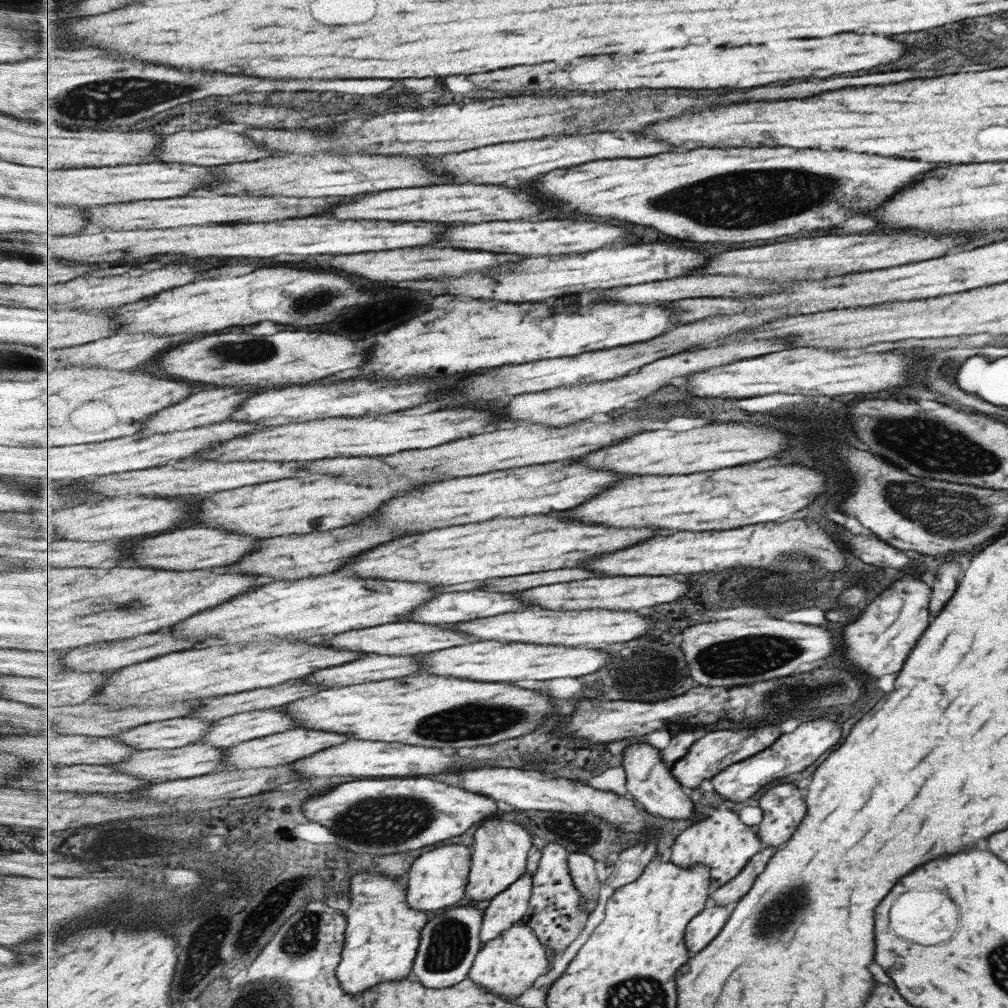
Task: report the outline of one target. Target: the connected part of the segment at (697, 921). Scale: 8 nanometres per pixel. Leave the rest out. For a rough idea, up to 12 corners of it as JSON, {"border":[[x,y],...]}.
{"border":[[710,904],[693,918],[685,937],[701,952],[719,936],[731,916]]}

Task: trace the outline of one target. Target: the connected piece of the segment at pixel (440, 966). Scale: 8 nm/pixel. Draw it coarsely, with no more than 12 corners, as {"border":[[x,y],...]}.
{"border":[[485,909],[431,914],[412,977],[427,988],[467,979]]}

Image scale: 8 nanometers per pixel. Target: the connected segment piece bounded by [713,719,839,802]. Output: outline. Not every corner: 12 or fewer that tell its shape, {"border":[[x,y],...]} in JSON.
{"border":[[807,720],[758,755],[713,778],[745,802],[773,780],[803,772],[837,744],[839,726]]}

